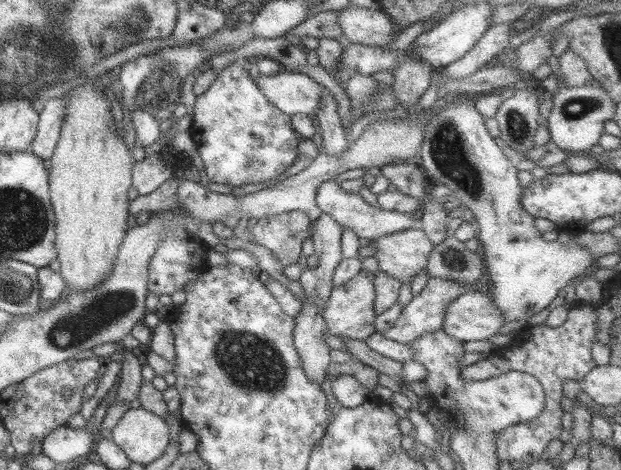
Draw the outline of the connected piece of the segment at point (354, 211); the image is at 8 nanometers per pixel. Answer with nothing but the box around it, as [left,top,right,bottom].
[315,180,415,240]

